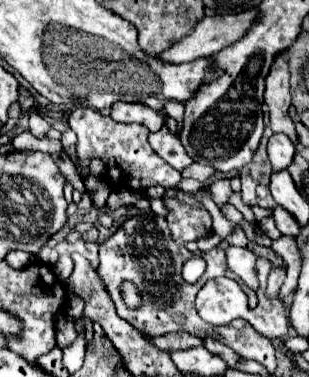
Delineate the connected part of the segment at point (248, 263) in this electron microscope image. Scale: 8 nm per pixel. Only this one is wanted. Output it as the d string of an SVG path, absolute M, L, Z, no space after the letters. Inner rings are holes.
M229 246L225 250L227 254L227 266L253 290L257 290L259 282L257 282L257 276L255 276L255 260L257 256L247 250L247 248L237 248L237 246Z

